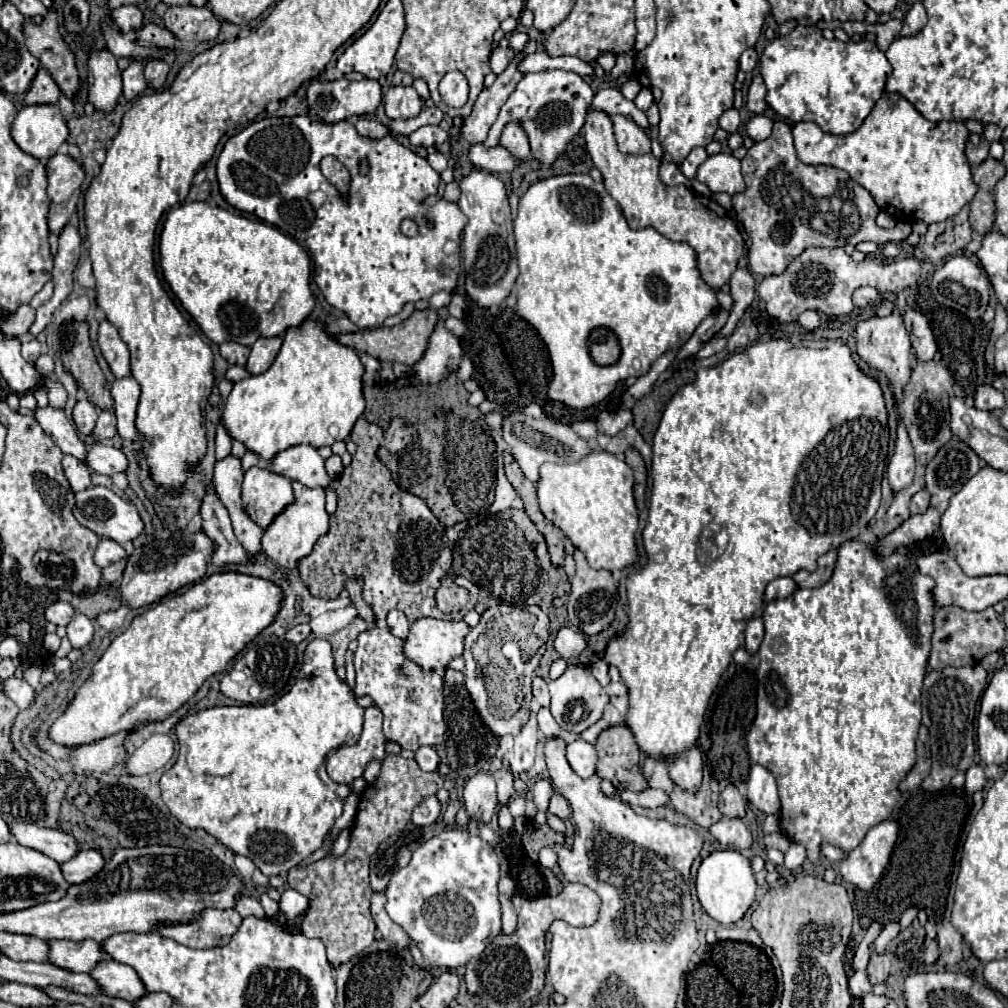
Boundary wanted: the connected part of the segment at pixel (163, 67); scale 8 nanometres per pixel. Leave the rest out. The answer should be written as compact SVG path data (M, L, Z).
M153 59L145 65L145 79L147 79L147 85L151 87L161 87L167 79L167 73L169 73L169 65L161 59Z

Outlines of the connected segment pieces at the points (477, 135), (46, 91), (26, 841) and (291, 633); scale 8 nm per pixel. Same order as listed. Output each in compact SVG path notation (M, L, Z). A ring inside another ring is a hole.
M517 55L517 59L511 61L511 65L495 79L495 83L491 87L483 87L483 91L479 93L479 97L473 105L471 115L465 117L465 123L461 127L461 137L465 141L469 141L471 145L483 143L487 139L487 133L489 133L491 125L495 123L503 103L513 93L519 79L523 77L517 71L517 63L521 57L523 55Z
M39 69L29 91L25 93L25 105L53 105L57 103L59 95L61 89L53 81L53 77L45 69Z
M13 823L9 829L19 845L41 851L57 863L69 861L79 851L75 839L59 829L39 827L35 823Z
M297 625L297 627L289 629L285 637L287 637L291 643L295 643L295 645L297 645L297 643L305 641L309 635L311 635L311 627L309 627L309 625Z

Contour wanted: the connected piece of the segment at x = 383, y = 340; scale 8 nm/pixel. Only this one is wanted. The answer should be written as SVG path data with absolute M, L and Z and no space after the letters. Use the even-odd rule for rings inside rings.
M433 309L425 311L413 311L411 317L401 321L395 327L377 327L377 329L367 329L367 331L355 331L355 333L333 333L333 337L345 345L355 349L357 353L367 353L373 355L379 361L389 361L389 363L403 363L403 365L413 365L421 359L421 355L427 349L427 339L437 323L437 313Z

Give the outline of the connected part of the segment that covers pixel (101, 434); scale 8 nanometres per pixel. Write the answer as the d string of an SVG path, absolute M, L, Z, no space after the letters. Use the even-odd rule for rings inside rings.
M101 411L101 413L99 413L99 419L97 419L97 425L95 425L95 429L93 429L91 435L93 435L97 441L107 441L107 439L111 439L115 433L117 433L117 431L115 431L115 415L113 415L113 411Z

